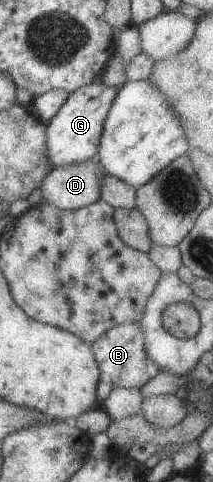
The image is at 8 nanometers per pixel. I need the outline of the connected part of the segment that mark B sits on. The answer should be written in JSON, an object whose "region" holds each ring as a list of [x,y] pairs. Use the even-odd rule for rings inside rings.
{"region":[[[139,323],[119,324],[107,329],[103,335],[99,335],[95,341],[90,343],[90,348],[101,376],[111,381],[113,386],[139,389],[159,371],[157,365],[147,357],[145,343],[143,343],[143,331]]]}

